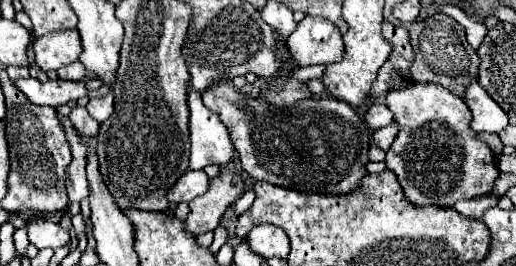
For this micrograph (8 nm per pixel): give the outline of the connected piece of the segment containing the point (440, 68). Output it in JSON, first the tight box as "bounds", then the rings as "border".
{"bounds":[403,17,480,97],"border":[[[444,17],[444,19],[403,23],[403,27],[409,31],[412,49],[414,49],[414,63],[410,67],[414,81],[436,83],[450,89],[458,97],[464,97],[466,87],[474,79],[478,79],[480,57],[466,41],[466,31],[460,27],[460,23],[454,21],[452,17]]]}

